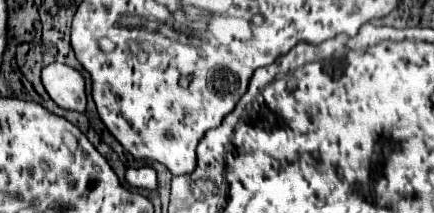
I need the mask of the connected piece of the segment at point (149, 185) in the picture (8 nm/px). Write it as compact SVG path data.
M133 167L127 169L125 173L127 183L131 187L141 187L141 189L157 189L157 173L153 167Z

